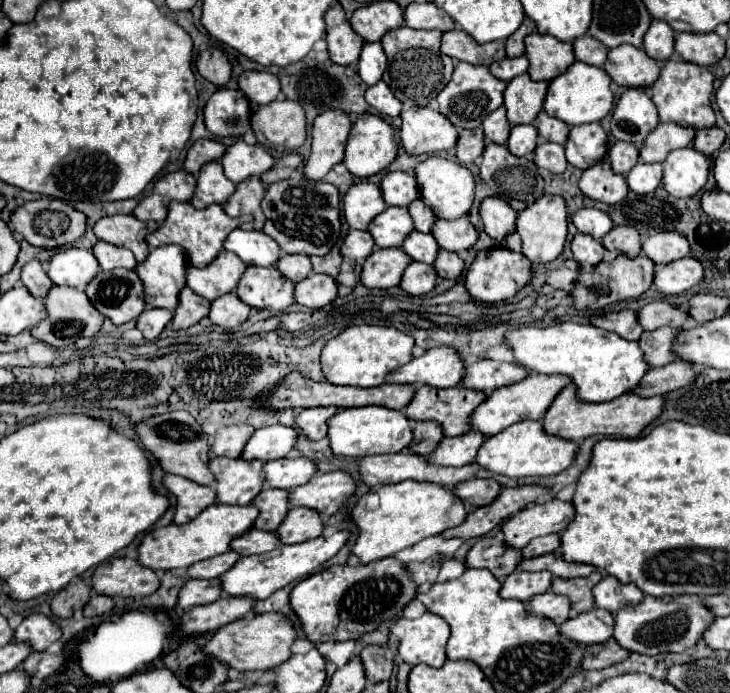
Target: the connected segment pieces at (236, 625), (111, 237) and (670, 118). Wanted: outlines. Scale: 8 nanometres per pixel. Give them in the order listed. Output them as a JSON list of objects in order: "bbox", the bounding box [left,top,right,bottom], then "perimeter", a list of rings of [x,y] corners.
[{"bbox":[204,612,296,672],"perimeter":[[[264,612],[264,614],[256,614],[250,620],[242,618],[232,624],[222,626],[204,644],[204,652],[210,652],[210,656],[216,656],[218,660],[224,660],[228,666],[242,672],[270,670],[270,668],[280,666],[292,656],[290,646],[294,640],[296,640],[296,628],[288,616],[280,612]]]},{"bbox":[94,214,158,262],"perimeter":[[[114,214],[114,216],[104,216],[94,224],[94,234],[104,240],[112,242],[114,246],[124,246],[132,250],[134,258],[142,262],[148,256],[148,244],[144,236],[148,236],[148,230],[154,232],[158,228],[156,222],[142,222],[134,218],[132,214]]]},{"bbox":[650,60,714,128],"perimeter":[[[668,60],[660,70],[660,78],[650,86],[652,102],[656,104],[660,122],[676,122],[692,128],[712,128],[714,110],[710,106],[712,96],[712,74],[704,66],[696,66],[684,60]]]}]

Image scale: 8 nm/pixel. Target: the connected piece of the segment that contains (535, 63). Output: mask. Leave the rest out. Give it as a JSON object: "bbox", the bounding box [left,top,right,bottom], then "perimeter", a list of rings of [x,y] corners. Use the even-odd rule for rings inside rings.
{"bbox":[524,32,574,82],"perimeter":[[[534,32],[524,38],[524,46],[526,58],[530,62],[528,74],[532,80],[550,82],[574,62],[572,44],[556,40],[554,36]]]}

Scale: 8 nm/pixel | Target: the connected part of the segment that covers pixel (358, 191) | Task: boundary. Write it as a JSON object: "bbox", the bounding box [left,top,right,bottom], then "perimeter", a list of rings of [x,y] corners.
{"bbox":[342,182,386,230],"perimeter":[[[356,182],[342,198],[342,210],[350,228],[366,230],[370,220],[386,208],[380,188],[372,182]]]}

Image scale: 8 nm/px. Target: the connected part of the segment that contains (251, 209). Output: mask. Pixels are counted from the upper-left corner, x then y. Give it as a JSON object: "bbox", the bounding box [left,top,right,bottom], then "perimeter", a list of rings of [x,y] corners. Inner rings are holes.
{"bbox":[222,176,264,230],"perimeter":[[[250,176],[248,180],[236,184],[234,194],[226,200],[222,206],[230,216],[240,216],[240,214],[250,214],[254,216],[252,222],[242,224],[242,230],[260,230],[264,226],[264,214],[260,208],[260,202],[264,198],[264,184],[260,178]]]}

